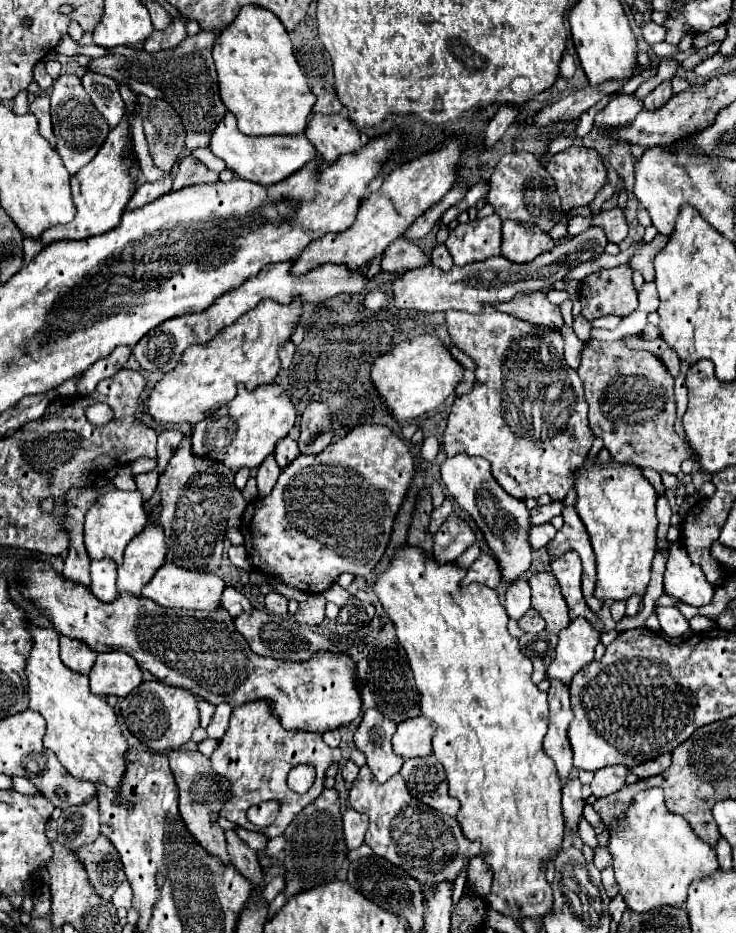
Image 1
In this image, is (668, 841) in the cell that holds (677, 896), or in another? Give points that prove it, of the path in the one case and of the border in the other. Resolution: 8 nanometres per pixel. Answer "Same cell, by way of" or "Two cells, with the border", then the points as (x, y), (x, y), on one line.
Same cell, by way of (677, 890)

